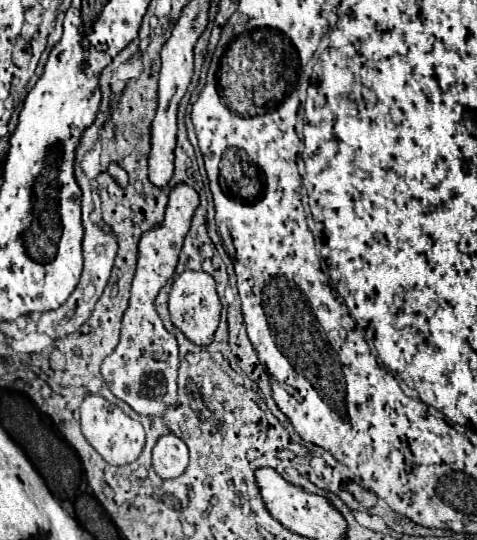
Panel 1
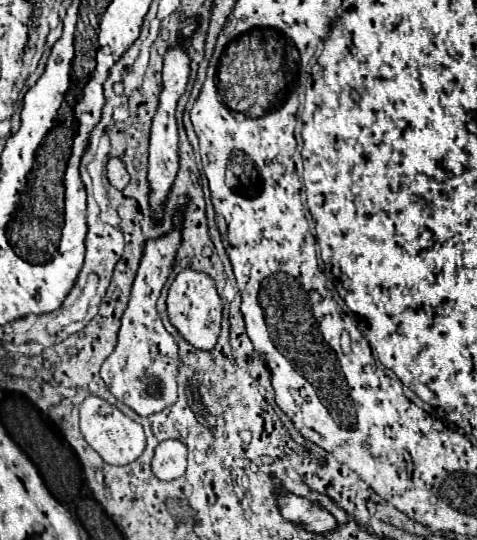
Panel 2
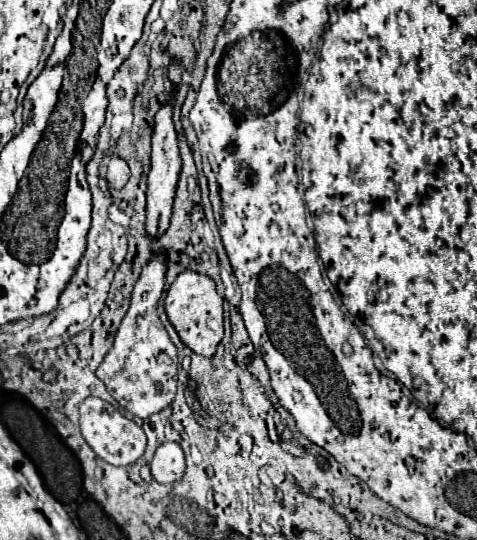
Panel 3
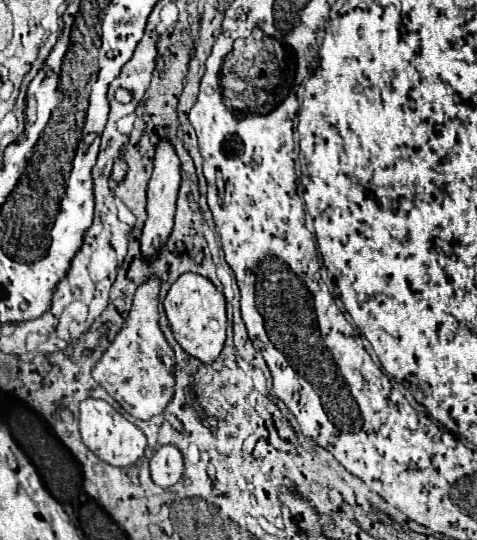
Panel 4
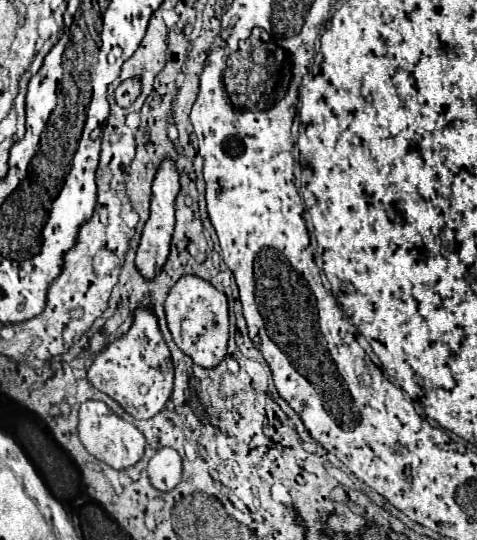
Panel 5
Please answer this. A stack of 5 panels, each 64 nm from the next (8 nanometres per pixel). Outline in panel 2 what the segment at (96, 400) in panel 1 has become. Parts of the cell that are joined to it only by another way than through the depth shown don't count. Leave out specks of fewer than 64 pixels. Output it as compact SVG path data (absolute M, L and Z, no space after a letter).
M88 396L80 406L80 430L86 442L102 456L104 462L114 466L124 466L134 462L146 448L146 436L138 422L122 414L116 406L108 404L98 396Z

